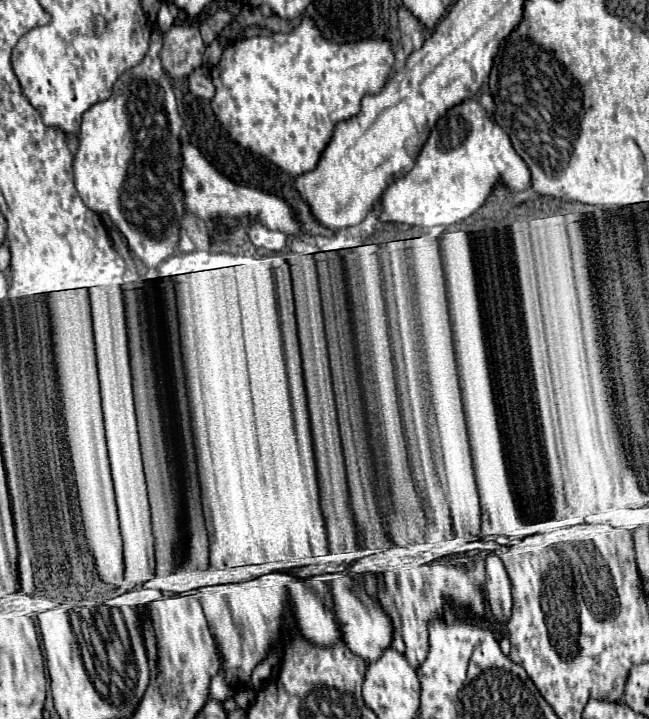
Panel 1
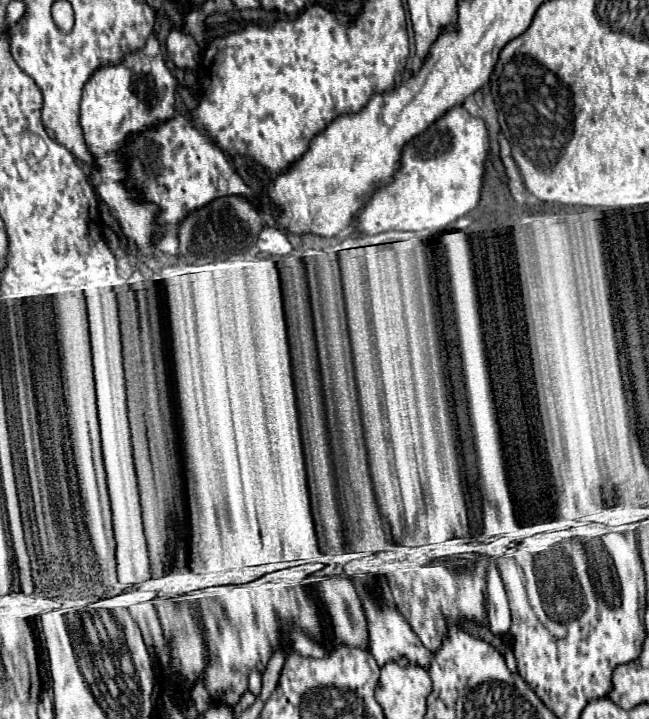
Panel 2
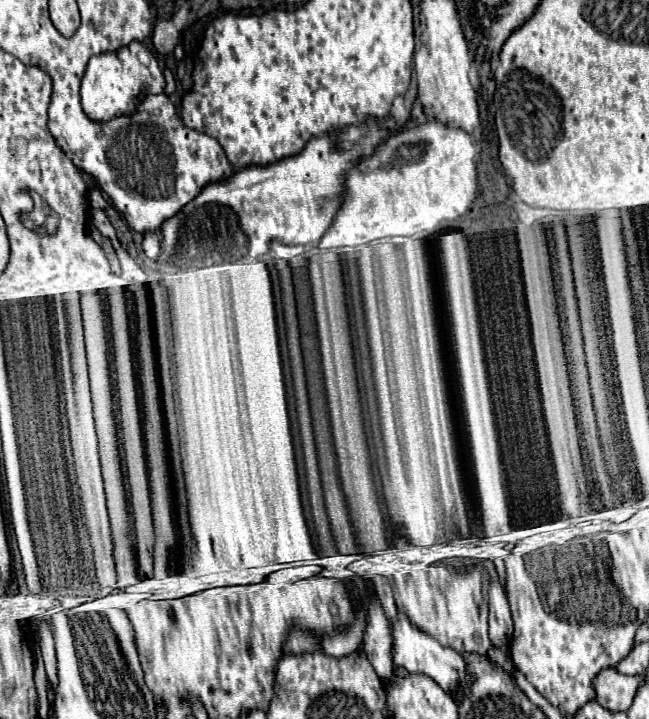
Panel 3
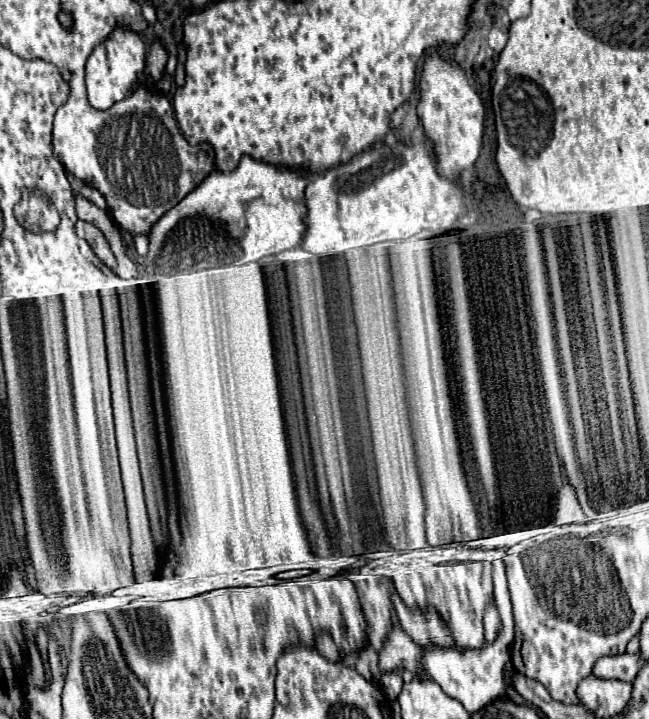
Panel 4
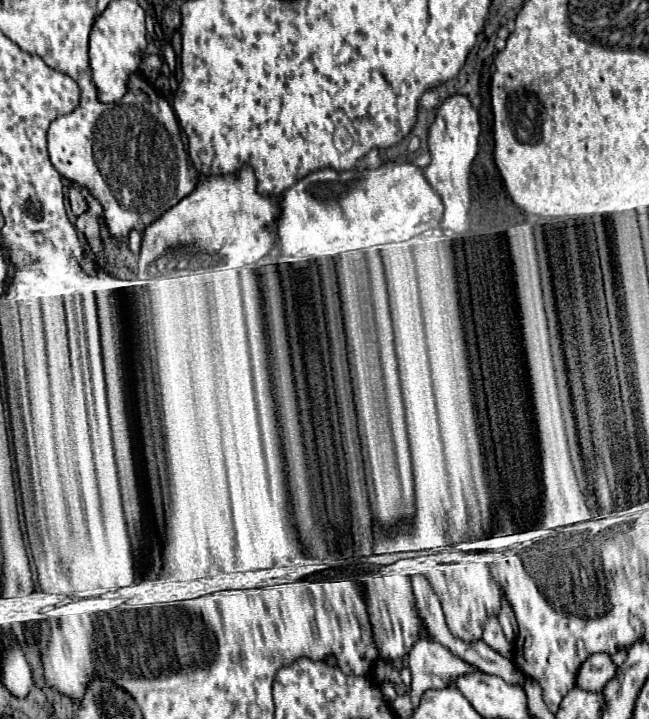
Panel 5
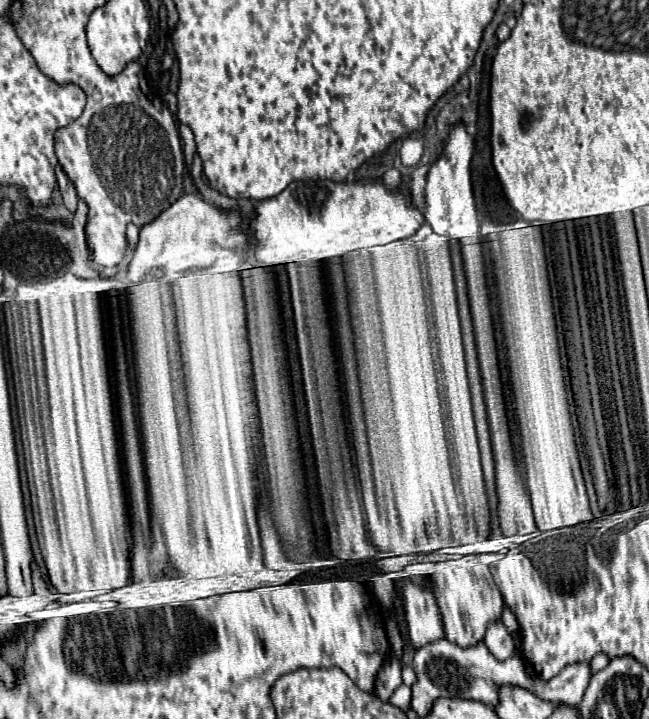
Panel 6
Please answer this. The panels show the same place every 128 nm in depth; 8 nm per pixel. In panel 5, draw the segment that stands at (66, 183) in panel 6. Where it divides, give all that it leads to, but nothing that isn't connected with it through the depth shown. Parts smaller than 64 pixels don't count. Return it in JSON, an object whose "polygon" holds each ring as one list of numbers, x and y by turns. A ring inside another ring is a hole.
{"polygon":[[72,186,68,194,70,194,70,208,72,208,72,212,74,212,76,216,84,214,84,212,88,210,88,204,86,204,86,200,84,200,82,194,80,194,80,186]]}

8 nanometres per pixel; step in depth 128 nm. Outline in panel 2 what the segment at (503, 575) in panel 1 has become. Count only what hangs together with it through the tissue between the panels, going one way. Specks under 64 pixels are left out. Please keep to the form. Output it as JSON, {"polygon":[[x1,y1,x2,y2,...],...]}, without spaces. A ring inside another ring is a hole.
{"polygon":[[494,562,488,566,488,620,490,620,490,630,492,634,506,634,510,628,510,610,508,610,508,600,504,592,504,584,500,578,500,572]]}

